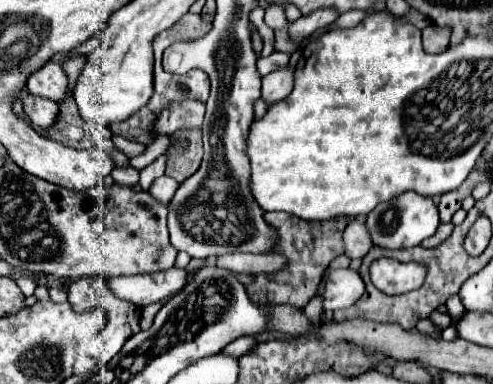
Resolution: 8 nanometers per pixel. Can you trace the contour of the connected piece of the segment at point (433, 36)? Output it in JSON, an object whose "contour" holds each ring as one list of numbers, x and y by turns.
{"contour":[[430,23,422,31,422,41,424,41,424,49,428,53,444,51,448,47,448,43,450,43,450,27,438,27,438,25]]}

